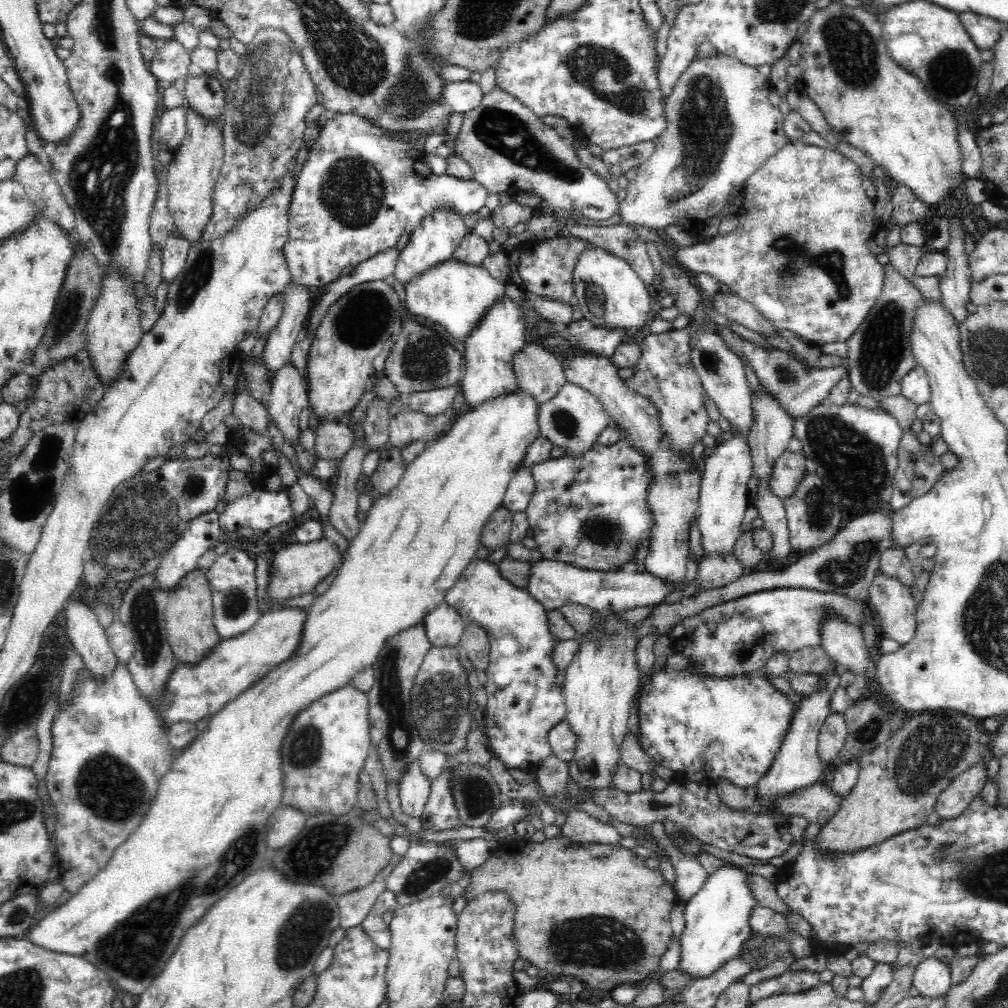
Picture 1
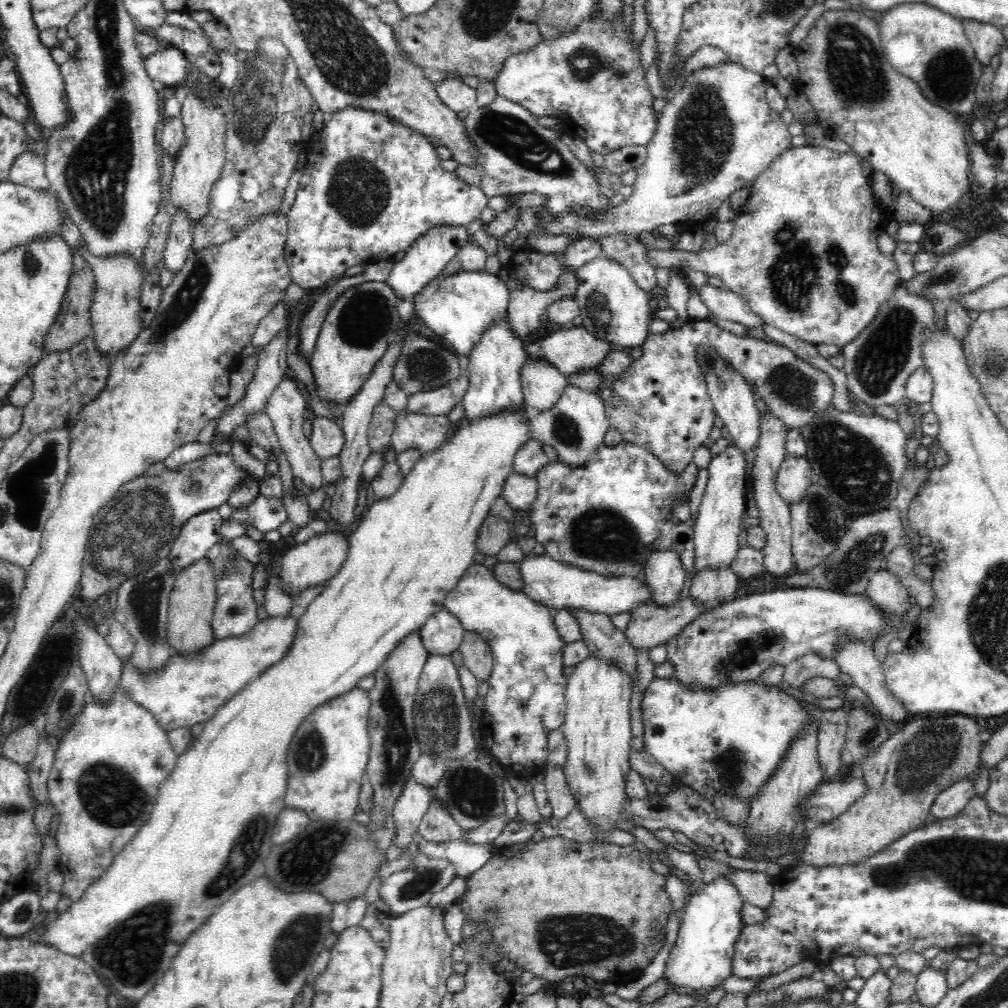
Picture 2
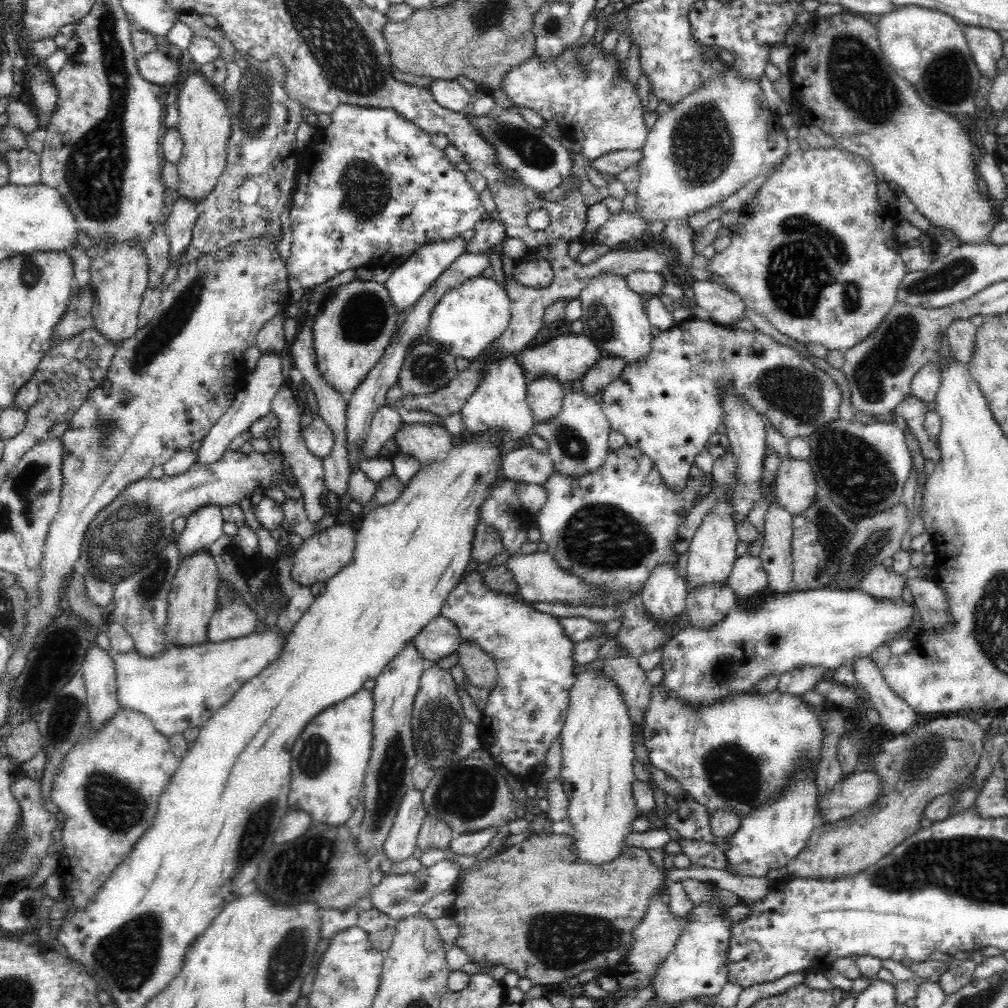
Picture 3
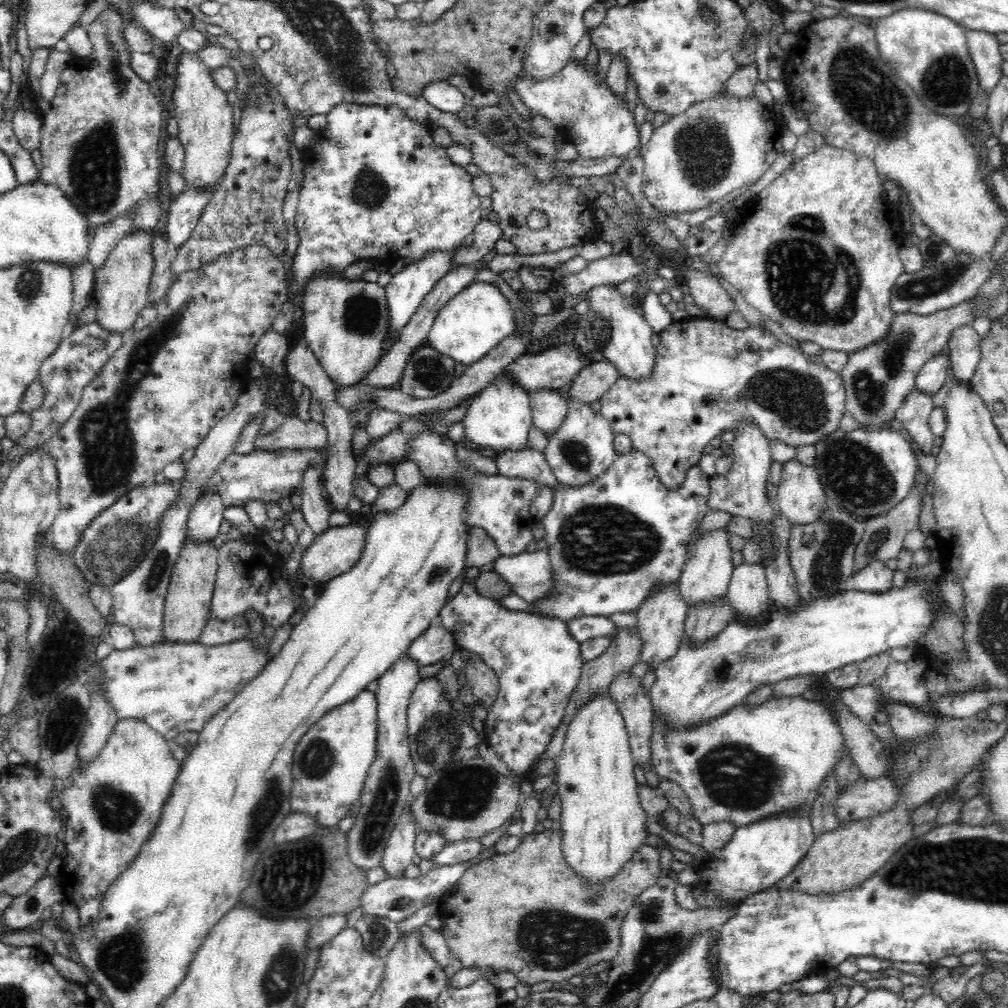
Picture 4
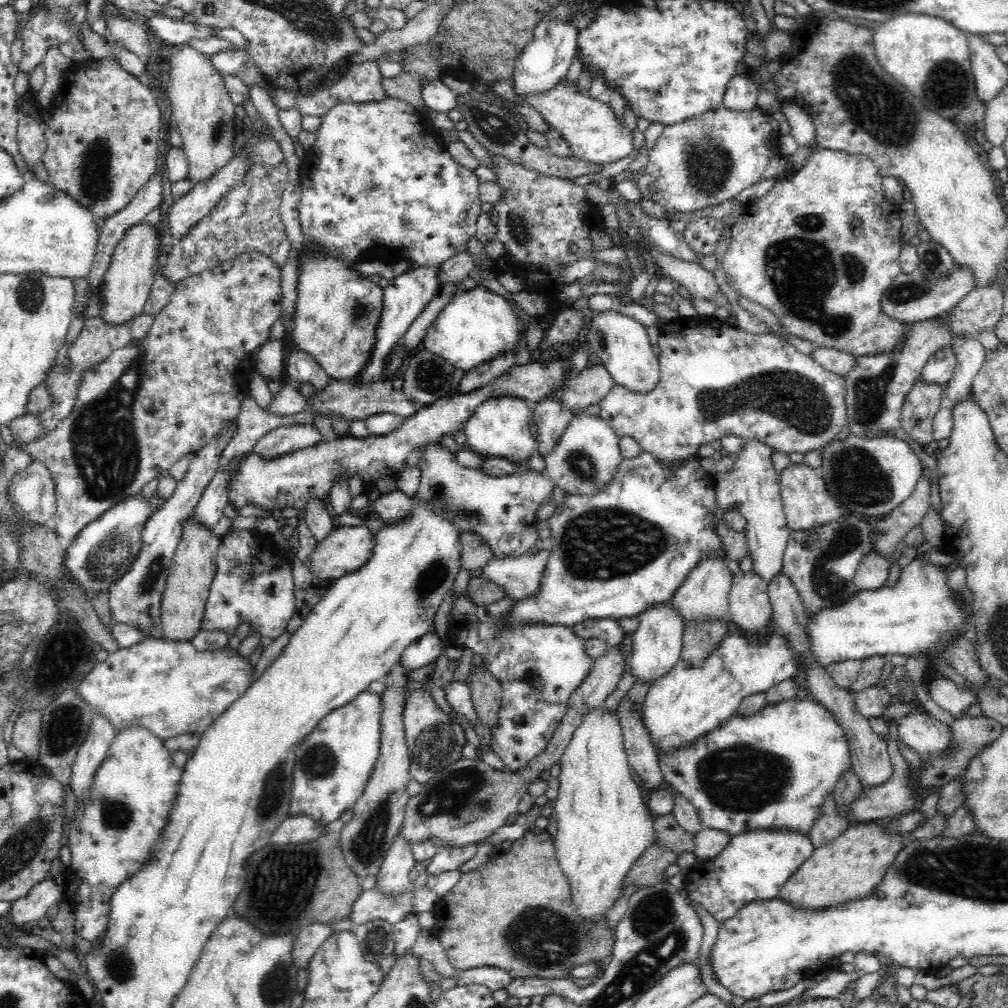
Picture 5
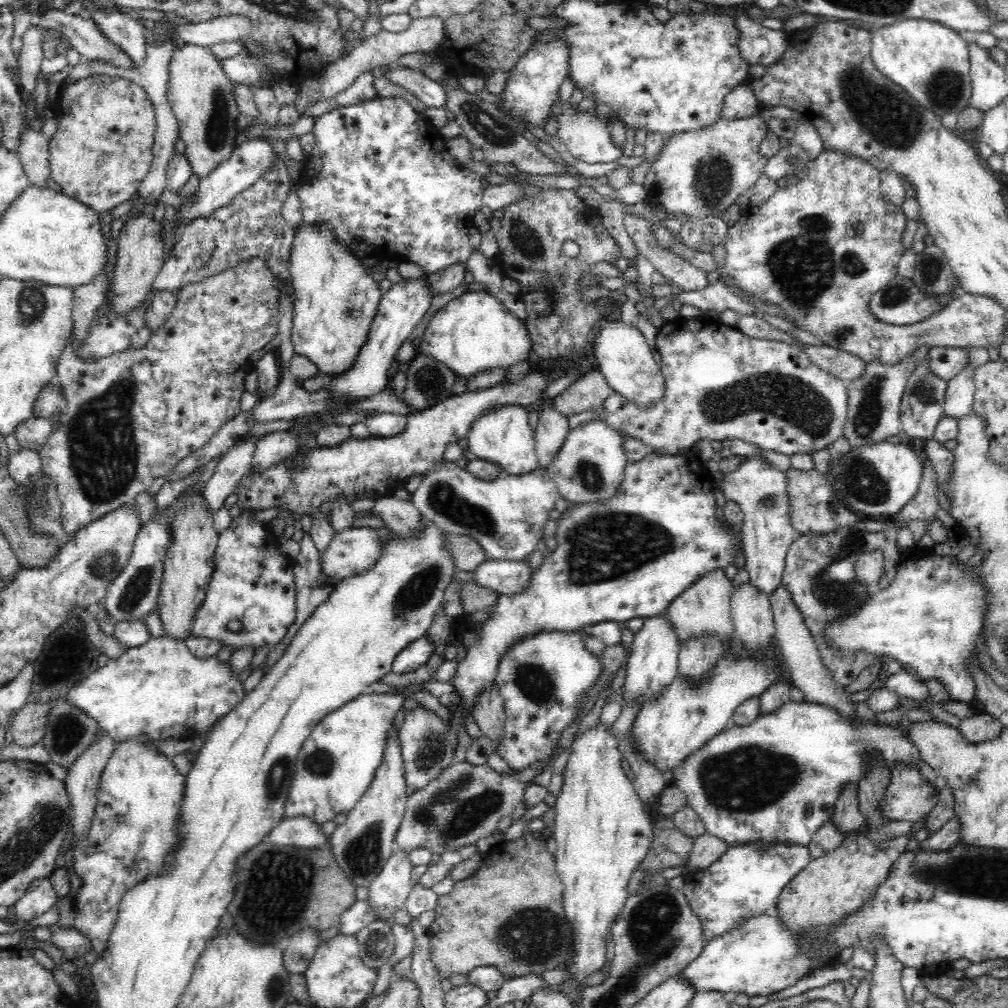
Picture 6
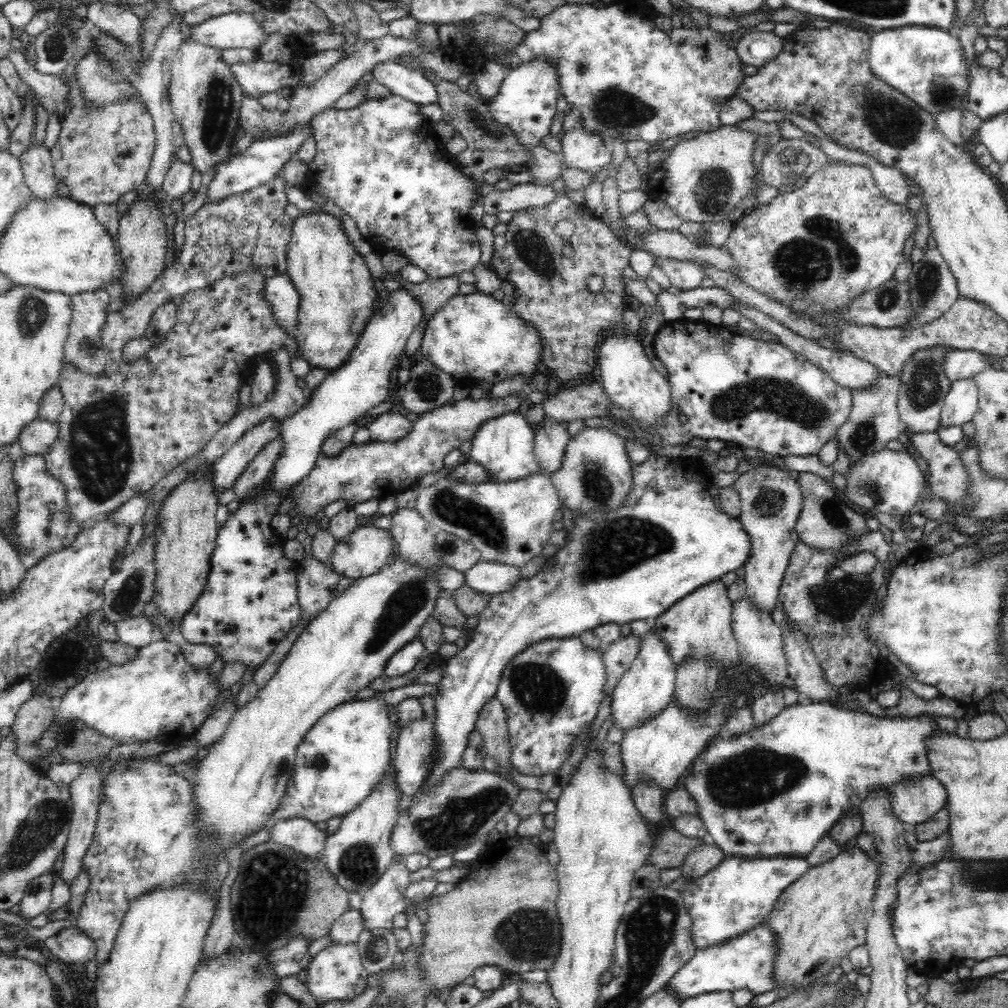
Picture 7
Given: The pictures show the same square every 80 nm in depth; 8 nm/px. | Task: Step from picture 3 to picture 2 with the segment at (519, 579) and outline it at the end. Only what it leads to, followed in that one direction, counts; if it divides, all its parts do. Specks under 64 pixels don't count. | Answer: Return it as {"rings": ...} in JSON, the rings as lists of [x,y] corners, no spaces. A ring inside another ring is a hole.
{"rings":[[[547,553],[523,556],[518,561],[518,571],[520,571],[520,579],[522,579],[521,591],[528,598],[551,608],[553,611],[569,607],[612,616],[628,612],[630,608],[638,606],[640,602],[648,603],[648,587],[642,581],[628,577],[606,578],[596,573],[581,571],[576,567],[564,565],[554,560]]]}

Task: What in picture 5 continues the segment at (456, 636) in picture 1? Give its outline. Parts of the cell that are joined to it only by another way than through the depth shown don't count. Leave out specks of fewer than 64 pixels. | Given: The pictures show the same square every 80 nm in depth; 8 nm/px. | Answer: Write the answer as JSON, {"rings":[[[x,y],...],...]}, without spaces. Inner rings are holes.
{"rings":[[[428,631],[410,646],[407,646],[398,659],[398,666],[407,672],[422,668],[430,662],[436,661],[442,650],[442,641],[438,640],[436,633]]]}

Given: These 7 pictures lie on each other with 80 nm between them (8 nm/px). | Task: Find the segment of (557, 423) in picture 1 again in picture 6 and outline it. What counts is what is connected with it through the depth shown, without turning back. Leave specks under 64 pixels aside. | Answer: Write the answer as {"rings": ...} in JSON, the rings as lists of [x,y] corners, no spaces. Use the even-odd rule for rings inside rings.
{"rings":[[[589,421],[569,431],[555,459],[545,470],[556,484],[562,498],[571,504],[605,503],[611,499],[626,478],[627,458],[620,432],[604,421]]]}

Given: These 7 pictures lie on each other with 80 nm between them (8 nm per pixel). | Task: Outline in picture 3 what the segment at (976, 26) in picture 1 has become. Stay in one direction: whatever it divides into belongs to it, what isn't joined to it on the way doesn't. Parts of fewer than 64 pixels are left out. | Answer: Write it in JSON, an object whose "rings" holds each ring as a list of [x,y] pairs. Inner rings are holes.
{"rings":[[[963,25],[963,31],[981,78],[993,80],[998,74],[996,63],[1003,56],[1002,39],[992,29]]]}

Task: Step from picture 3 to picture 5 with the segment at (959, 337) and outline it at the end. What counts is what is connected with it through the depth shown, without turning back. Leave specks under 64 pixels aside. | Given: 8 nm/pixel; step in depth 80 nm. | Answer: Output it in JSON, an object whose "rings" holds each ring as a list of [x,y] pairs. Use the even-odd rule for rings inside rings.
{"rings":[[[954,340],[957,365],[947,382],[945,395],[953,403],[952,409],[971,396],[973,378],[984,364],[987,350],[979,340]]]}

